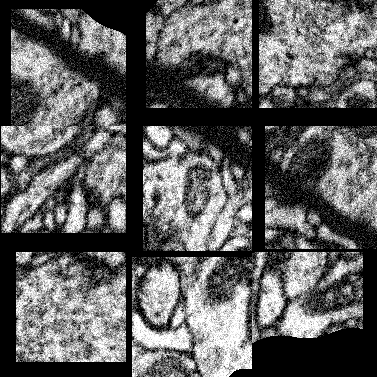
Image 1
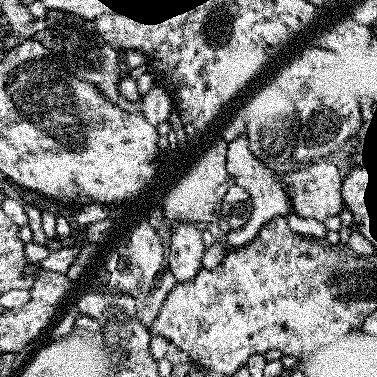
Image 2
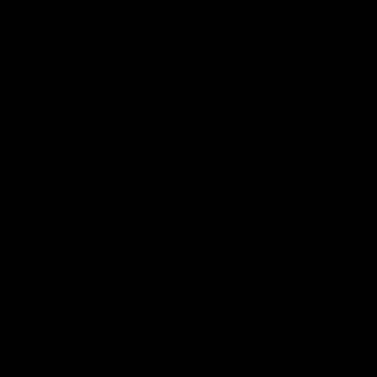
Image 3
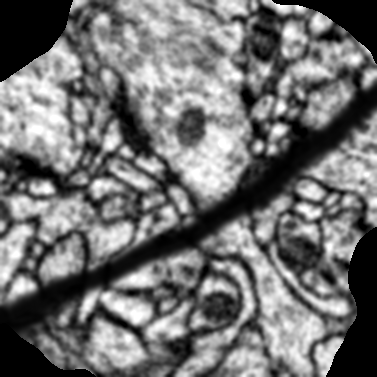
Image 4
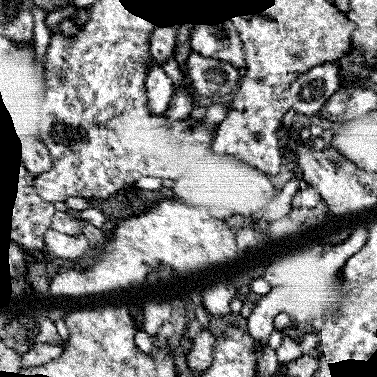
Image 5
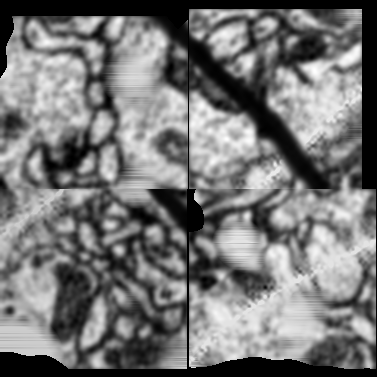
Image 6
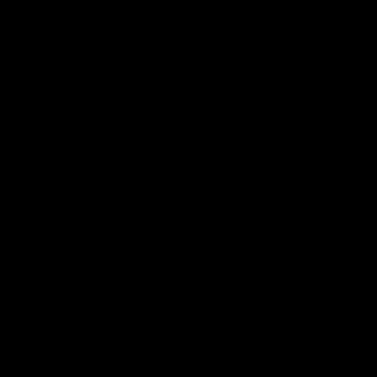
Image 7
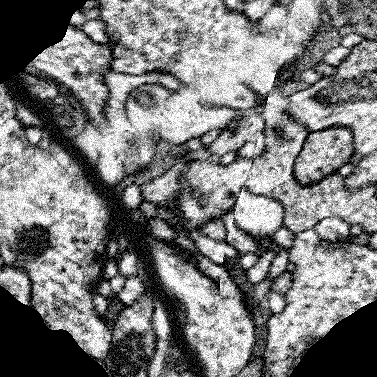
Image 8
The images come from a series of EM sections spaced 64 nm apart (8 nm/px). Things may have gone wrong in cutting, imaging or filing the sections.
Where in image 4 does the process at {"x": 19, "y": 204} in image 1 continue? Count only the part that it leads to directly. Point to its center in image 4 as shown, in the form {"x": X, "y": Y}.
{"x": 136, "y": 179}

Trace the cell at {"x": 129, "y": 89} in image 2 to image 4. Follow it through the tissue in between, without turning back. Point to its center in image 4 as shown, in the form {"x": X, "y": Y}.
{"x": 260, "y": 111}

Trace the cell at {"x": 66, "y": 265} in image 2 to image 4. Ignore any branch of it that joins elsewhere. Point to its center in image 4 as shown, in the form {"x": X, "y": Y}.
{"x": 81, "y": 179}

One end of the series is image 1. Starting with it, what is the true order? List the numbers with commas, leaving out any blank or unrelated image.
1, 6, 5, 4, 8, 2

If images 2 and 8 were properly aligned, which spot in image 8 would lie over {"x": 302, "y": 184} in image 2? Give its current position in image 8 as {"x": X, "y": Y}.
{"x": 72, "y": 70}

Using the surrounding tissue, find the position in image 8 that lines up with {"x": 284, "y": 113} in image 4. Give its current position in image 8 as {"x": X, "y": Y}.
{"x": 109, "y": 282}

